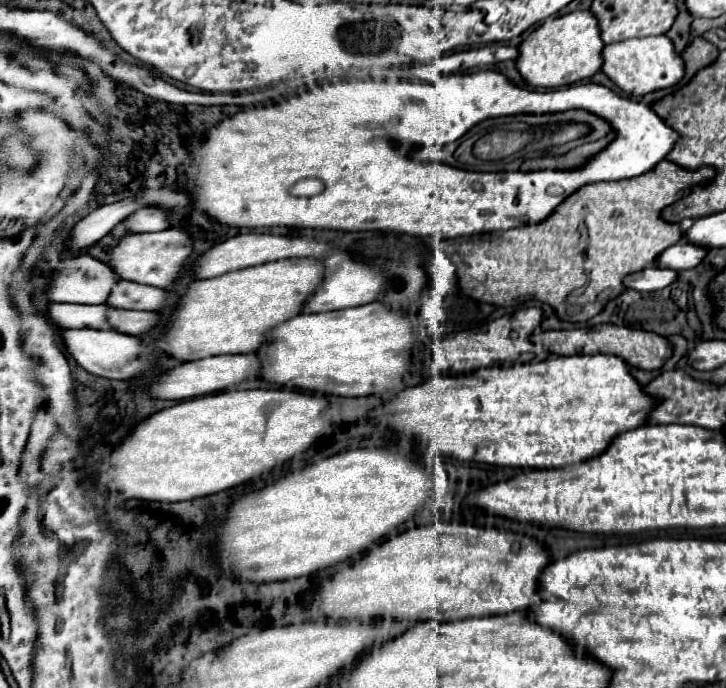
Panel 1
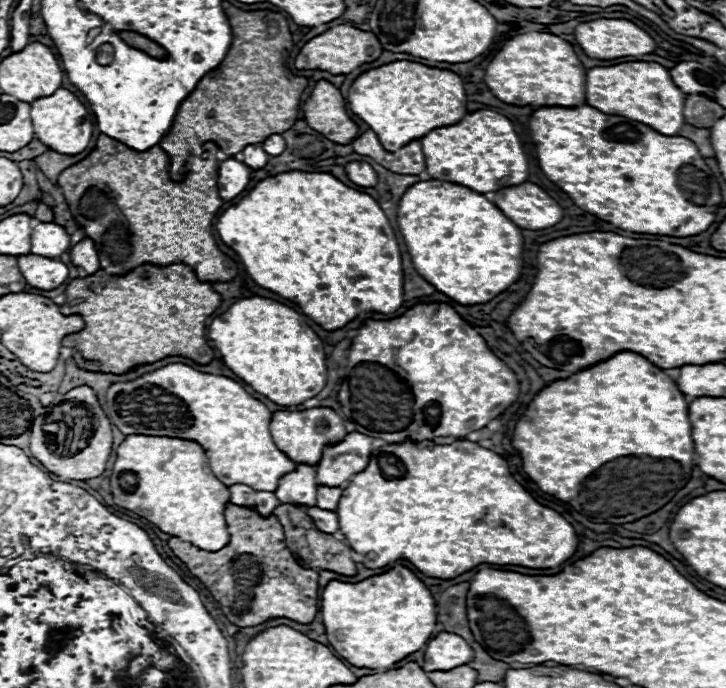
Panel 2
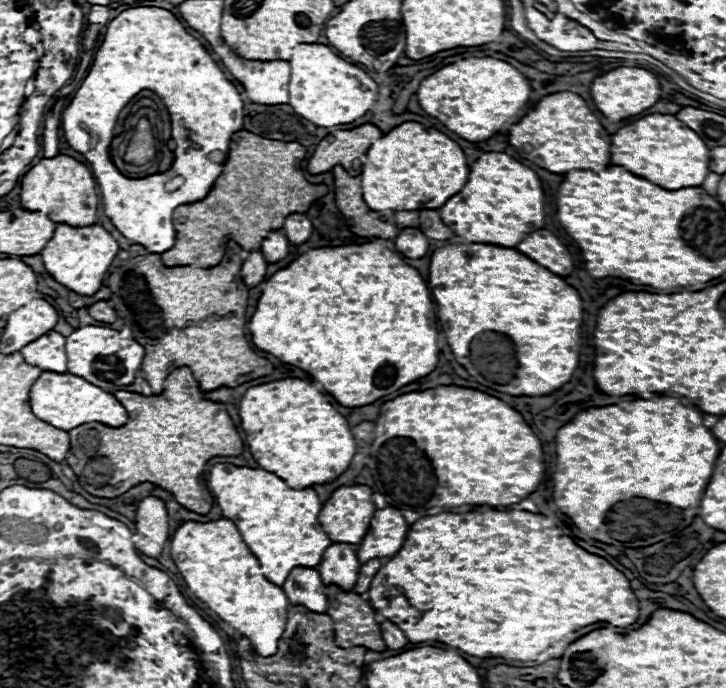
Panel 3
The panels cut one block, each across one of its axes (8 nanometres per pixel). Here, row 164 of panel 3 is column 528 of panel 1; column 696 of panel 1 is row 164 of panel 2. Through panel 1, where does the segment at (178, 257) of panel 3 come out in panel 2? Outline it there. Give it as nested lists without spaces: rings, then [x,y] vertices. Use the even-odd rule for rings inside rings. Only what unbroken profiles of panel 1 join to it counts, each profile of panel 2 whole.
[[[222,2],[224,12],[230,20],[234,42],[222,64],[208,72],[204,80],[198,82],[196,90],[182,100],[176,120],[168,130],[168,136],[160,140],[160,148],[170,158],[172,180],[182,180],[188,154],[194,144],[204,144],[208,140],[216,142],[226,156],[236,156],[248,144],[266,140],[270,134],[286,132],[298,120],[300,96],[308,86],[308,80],[294,76],[284,68],[282,50],[286,50],[286,40],[290,40],[288,20],[280,12],[270,10],[240,10],[230,2]],[[268,24],[278,26],[278,34],[270,38],[266,34]]]

